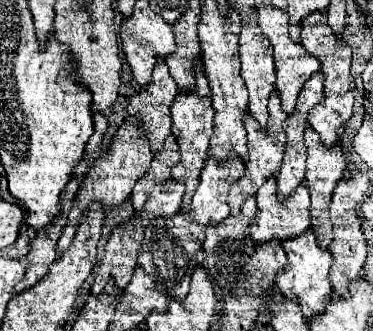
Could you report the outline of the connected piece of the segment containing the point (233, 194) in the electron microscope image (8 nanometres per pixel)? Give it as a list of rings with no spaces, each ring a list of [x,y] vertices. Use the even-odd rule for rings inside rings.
[[[277,91],[273,93],[273,97],[269,99],[269,121],[267,121],[267,129],[261,131],[257,121],[253,121],[253,117],[245,117],[245,129],[247,129],[247,149],[249,149],[249,161],[245,165],[245,175],[233,183],[233,189],[229,191],[229,207],[231,207],[231,215],[237,217],[237,213],[241,211],[241,205],[247,197],[255,195],[257,189],[273,175],[279,173],[279,167],[283,163],[283,153],[285,153],[285,131],[283,131],[283,121],[287,119],[285,111],[281,109],[281,101],[277,97]]]

